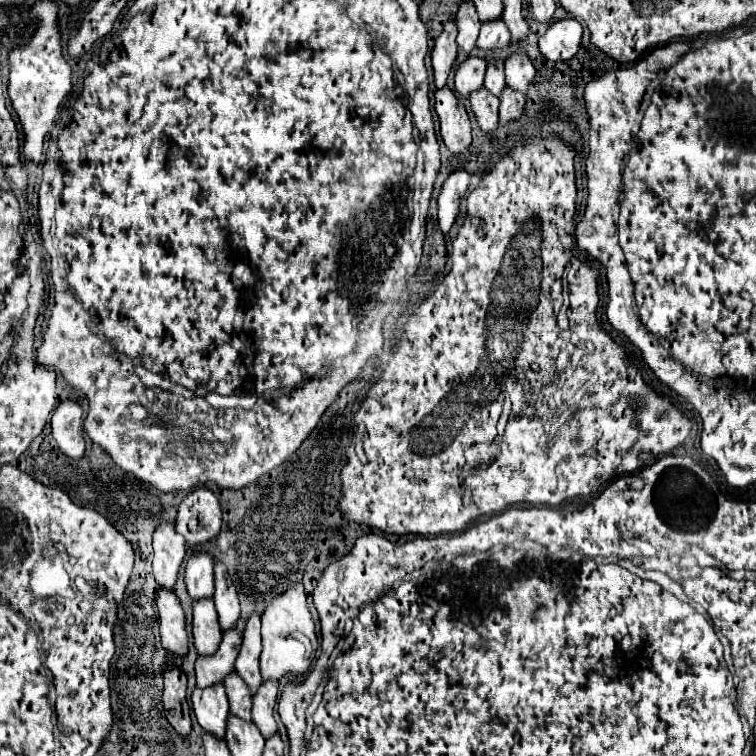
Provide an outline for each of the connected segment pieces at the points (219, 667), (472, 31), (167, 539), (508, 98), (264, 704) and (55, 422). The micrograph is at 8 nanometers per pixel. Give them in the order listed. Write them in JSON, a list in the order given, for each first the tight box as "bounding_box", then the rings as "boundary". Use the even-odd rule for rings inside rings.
[{"bounding_box":[196,629,242,689],"boundary":[[[232,629],[222,635],[218,653],[214,653],[212,657],[198,657],[196,661],[198,689],[222,683],[230,673],[234,673],[234,661],[238,657],[240,647],[242,647],[242,637],[236,629]]]},{"bounding_box":[456,1,480,51],"boundary":[[[466,1],[460,5],[460,11],[458,11],[458,17],[456,17],[456,25],[458,25],[458,47],[462,51],[470,51],[476,47],[476,39],[478,39],[478,33],[480,33],[480,21],[478,21],[478,15],[476,15],[476,7],[472,1]]]},{"bounding_box":[154,523,184,589],"boundary":[[[160,523],[154,531],[154,577],[158,587],[174,589],[184,557],[184,537],[174,531],[174,523]]]},{"bounding_box":[500,87,526,125],"boundary":[[[506,87],[500,95],[500,125],[518,121],[524,115],[524,107],[526,99],[522,99],[522,93],[516,93]]]},{"bounding_box":[252,681,278,739],"boundary":[[[274,681],[262,683],[258,693],[254,695],[252,721],[260,729],[264,739],[270,739],[278,733],[278,727],[276,727],[276,721],[274,721],[276,701],[278,701],[278,683],[274,683]]]},{"bounding_box":[52,401,84,461],"boundary":[[[62,401],[52,417],[52,437],[58,449],[74,461],[84,457],[84,433],[82,433],[82,409],[76,401]]]}]

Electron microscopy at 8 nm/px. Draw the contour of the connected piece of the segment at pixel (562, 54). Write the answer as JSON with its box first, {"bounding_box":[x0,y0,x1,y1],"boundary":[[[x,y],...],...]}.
{"bounding_box":[540,19,582,61],"boundary":[[[574,19],[556,21],[540,37],[540,53],[548,61],[570,61],[582,41],[582,25]]]}

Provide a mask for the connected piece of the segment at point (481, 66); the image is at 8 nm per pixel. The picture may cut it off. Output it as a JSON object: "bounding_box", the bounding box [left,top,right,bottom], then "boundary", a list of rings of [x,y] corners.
{"bounding_box":[456,57,486,97],"boundary":[[[468,57],[456,71],[456,91],[462,93],[464,97],[470,97],[474,89],[480,89],[484,85],[486,77],[486,61],[480,57]]]}

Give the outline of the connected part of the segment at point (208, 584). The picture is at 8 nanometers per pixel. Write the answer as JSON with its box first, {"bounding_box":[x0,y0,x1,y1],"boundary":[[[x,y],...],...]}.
{"bounding_box":[186,555,214,601],"boundary":[[[194,555],[186,565],[186,587],[192,601],[214,597],[214,561],[210,555]]]}

